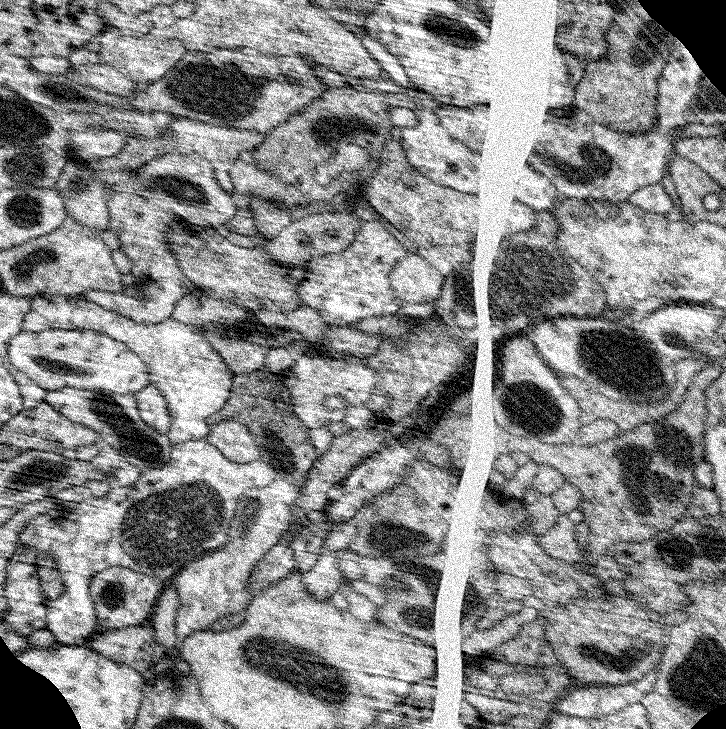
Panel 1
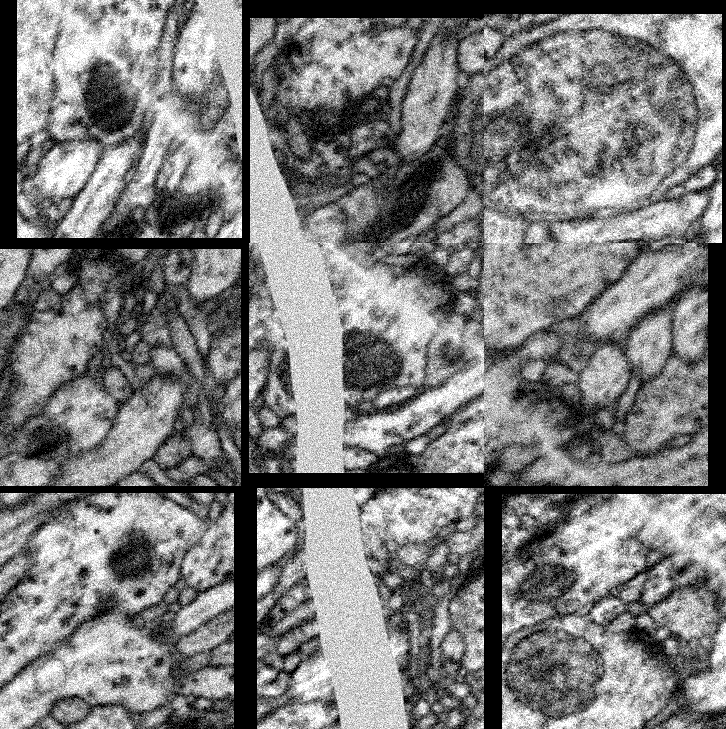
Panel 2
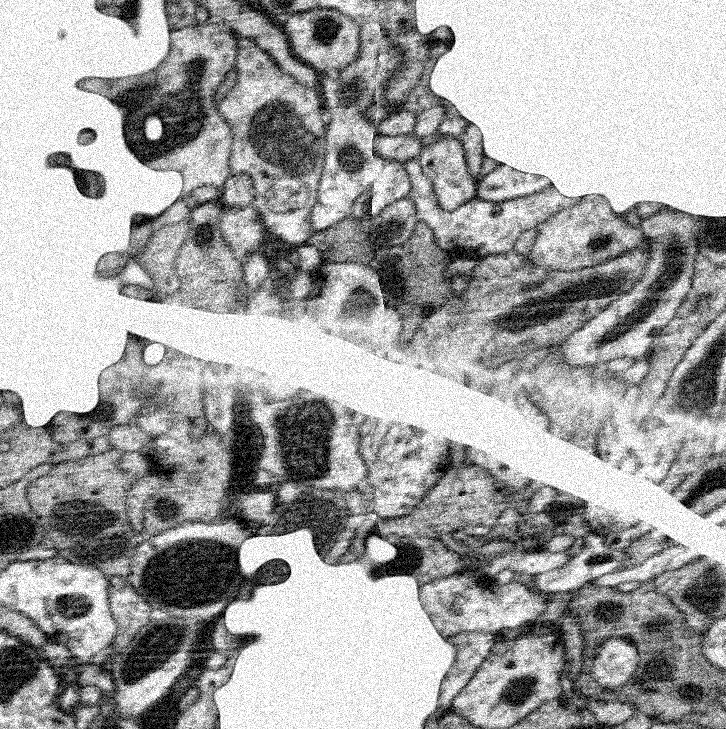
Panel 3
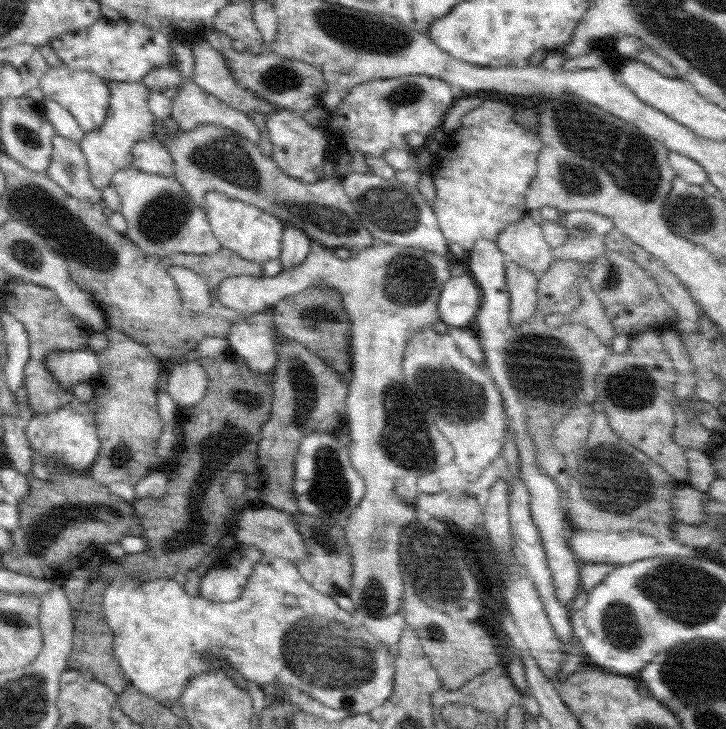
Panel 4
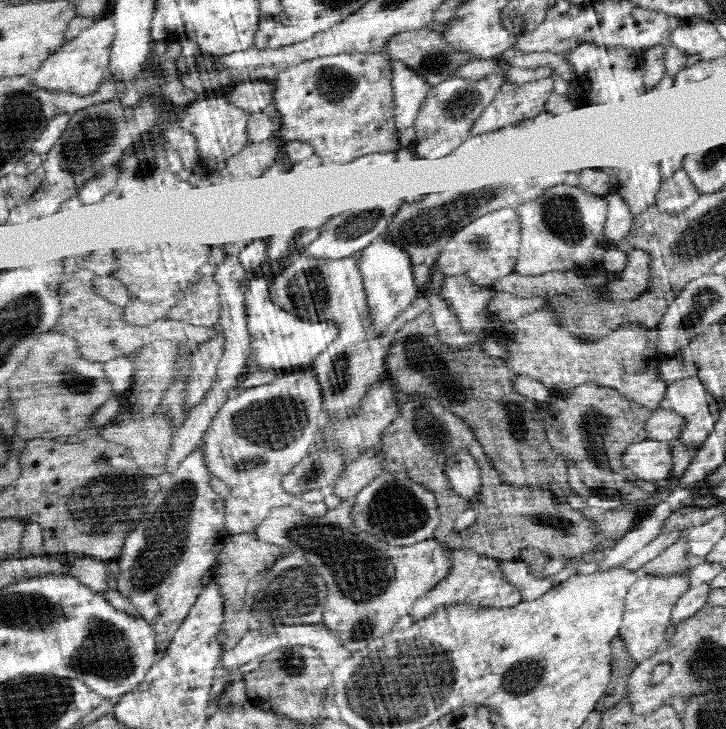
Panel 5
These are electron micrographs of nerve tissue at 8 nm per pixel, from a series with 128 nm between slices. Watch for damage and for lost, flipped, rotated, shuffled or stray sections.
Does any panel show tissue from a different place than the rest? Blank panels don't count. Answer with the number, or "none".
2

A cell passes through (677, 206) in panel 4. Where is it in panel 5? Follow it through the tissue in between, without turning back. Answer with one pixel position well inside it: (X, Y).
(5, 193)

